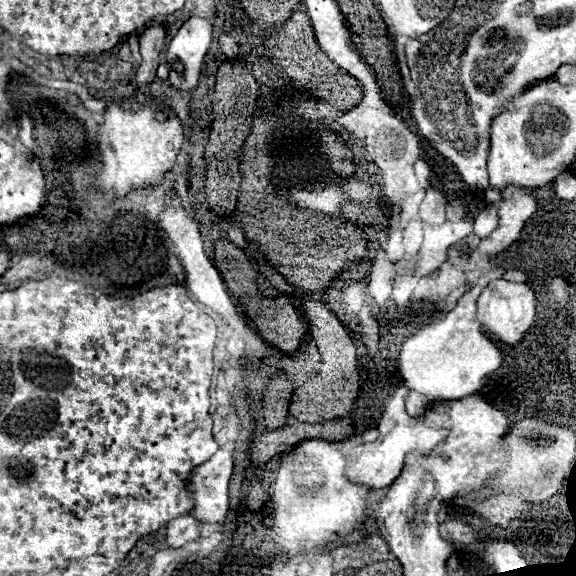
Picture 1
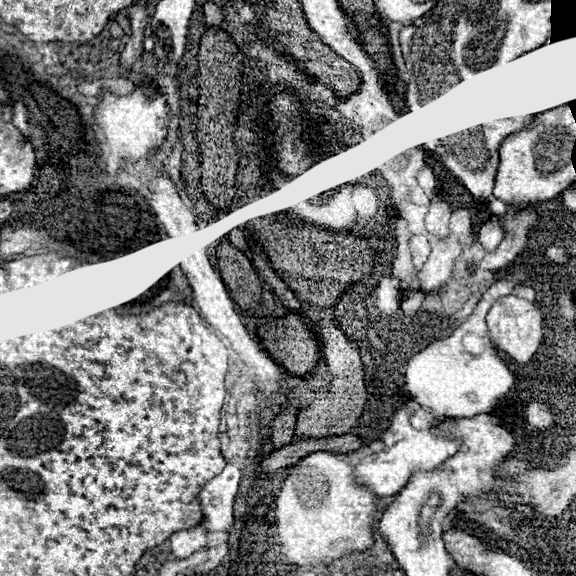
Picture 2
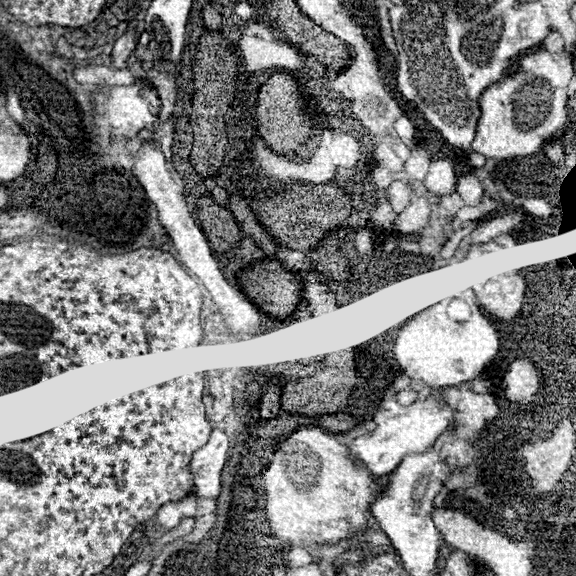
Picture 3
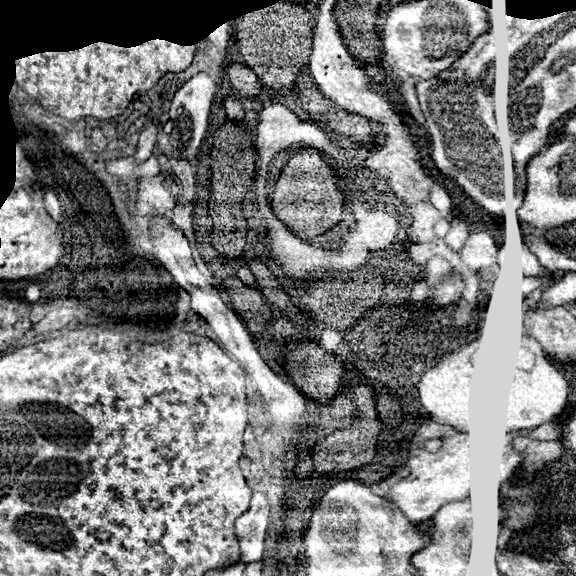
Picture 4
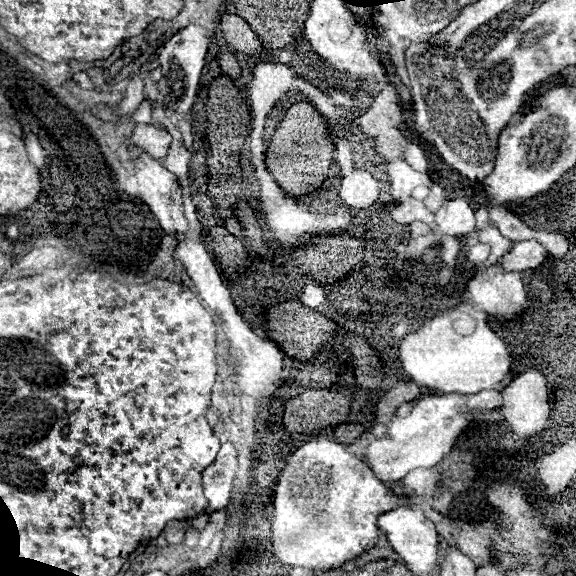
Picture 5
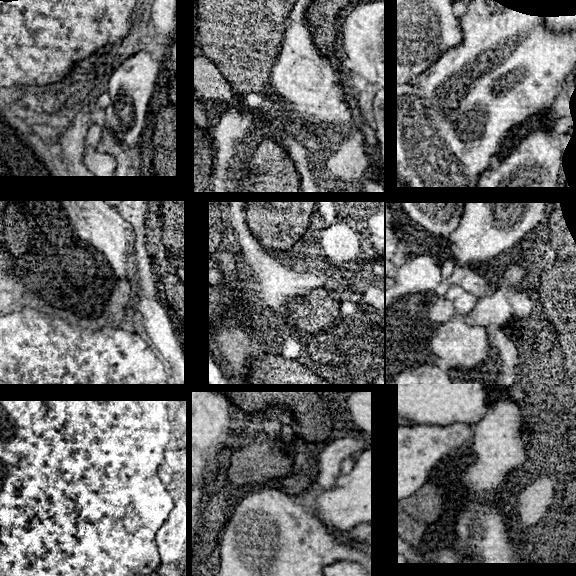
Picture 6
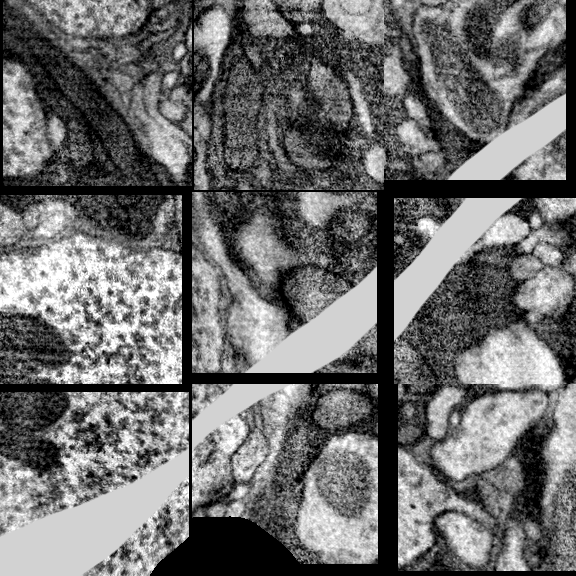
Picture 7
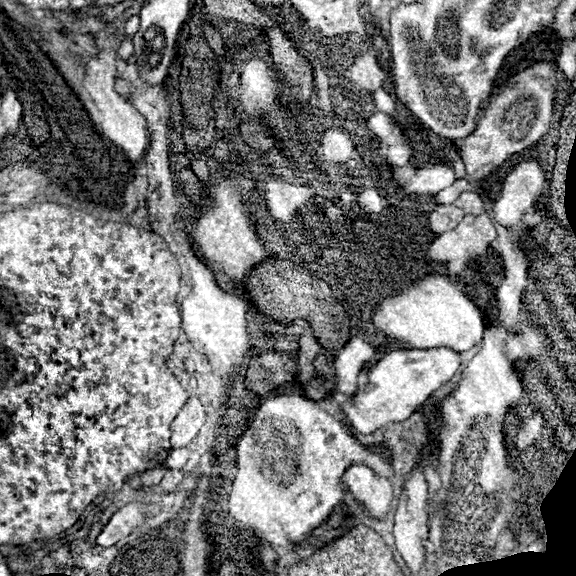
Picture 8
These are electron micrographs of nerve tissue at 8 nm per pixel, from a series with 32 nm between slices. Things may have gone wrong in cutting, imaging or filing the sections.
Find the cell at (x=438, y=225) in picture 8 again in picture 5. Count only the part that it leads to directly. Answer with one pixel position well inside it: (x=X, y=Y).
(x=477, y=255)

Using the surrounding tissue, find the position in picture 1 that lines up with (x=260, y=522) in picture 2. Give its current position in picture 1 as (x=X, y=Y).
(x=256, y=512)

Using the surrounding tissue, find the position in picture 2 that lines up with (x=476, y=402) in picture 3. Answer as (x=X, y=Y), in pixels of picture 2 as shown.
(x=490, y=434)

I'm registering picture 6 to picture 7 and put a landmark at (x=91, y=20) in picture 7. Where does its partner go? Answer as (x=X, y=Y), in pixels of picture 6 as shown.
(x=16, y=70)

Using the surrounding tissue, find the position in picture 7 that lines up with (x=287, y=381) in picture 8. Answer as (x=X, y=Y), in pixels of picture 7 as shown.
(x=356, y=420)

